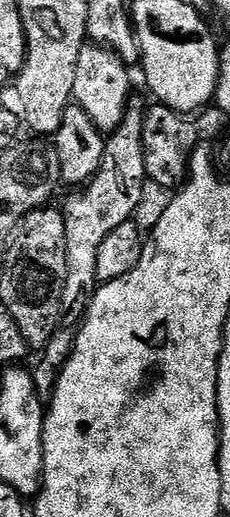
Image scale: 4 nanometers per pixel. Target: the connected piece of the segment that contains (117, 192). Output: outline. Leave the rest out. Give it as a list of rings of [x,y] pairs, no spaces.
[[[137,99],[129,100],[128,110],[122,123],[105,140],[104,162],[96,176],[83,186],[65,205],[62,205],[66,223],[66,257],[68,259],[68,282],[64,292],[64,318],[54,331],[54,339],[46,343],[39,354],[40,366],[31,370],[32,382],[41,399],[51,398],[57,392],[62,371],[67,369],[70,355],[76,351],[76,340],[82,328],[85,313],[89,312],[92,298],[97,296],[98,251],[110,231],[122,227],[122,223],[133,220],[136,208],[144,197],[146,186],[146,163],[144,162],[144,144],[142,127],[146,105]]]

